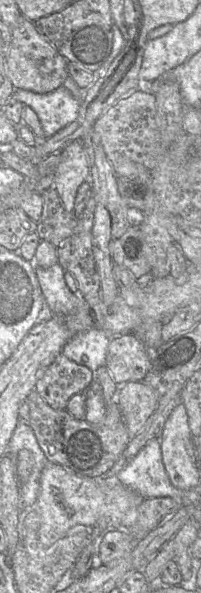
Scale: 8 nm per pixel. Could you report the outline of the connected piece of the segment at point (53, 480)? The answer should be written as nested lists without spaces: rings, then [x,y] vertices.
[[[47,462],[40,478],[40,492],[33,506],[41,518],[39,540],[45,546],[51,546],[67,535],[77,525],[99,530],[128,531],[138,518],[138,508],[144,498],[124,486],[117,476],[82,477],[64,467]]]

